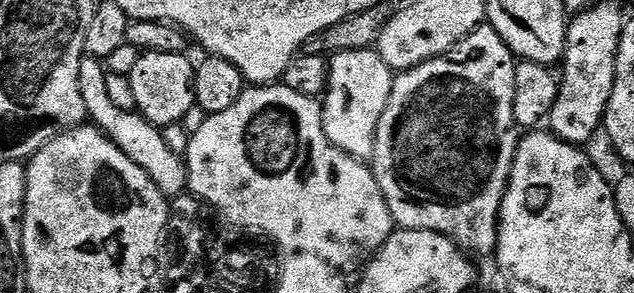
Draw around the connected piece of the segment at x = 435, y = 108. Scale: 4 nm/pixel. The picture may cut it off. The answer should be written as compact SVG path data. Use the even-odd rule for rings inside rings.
M486 22L444 56L394 75L391 98L387 98L387 110L377 127L371 167L397 228L438 232L474 257L496 253L501 203L519 139L515 122L517 65L507 42Z

